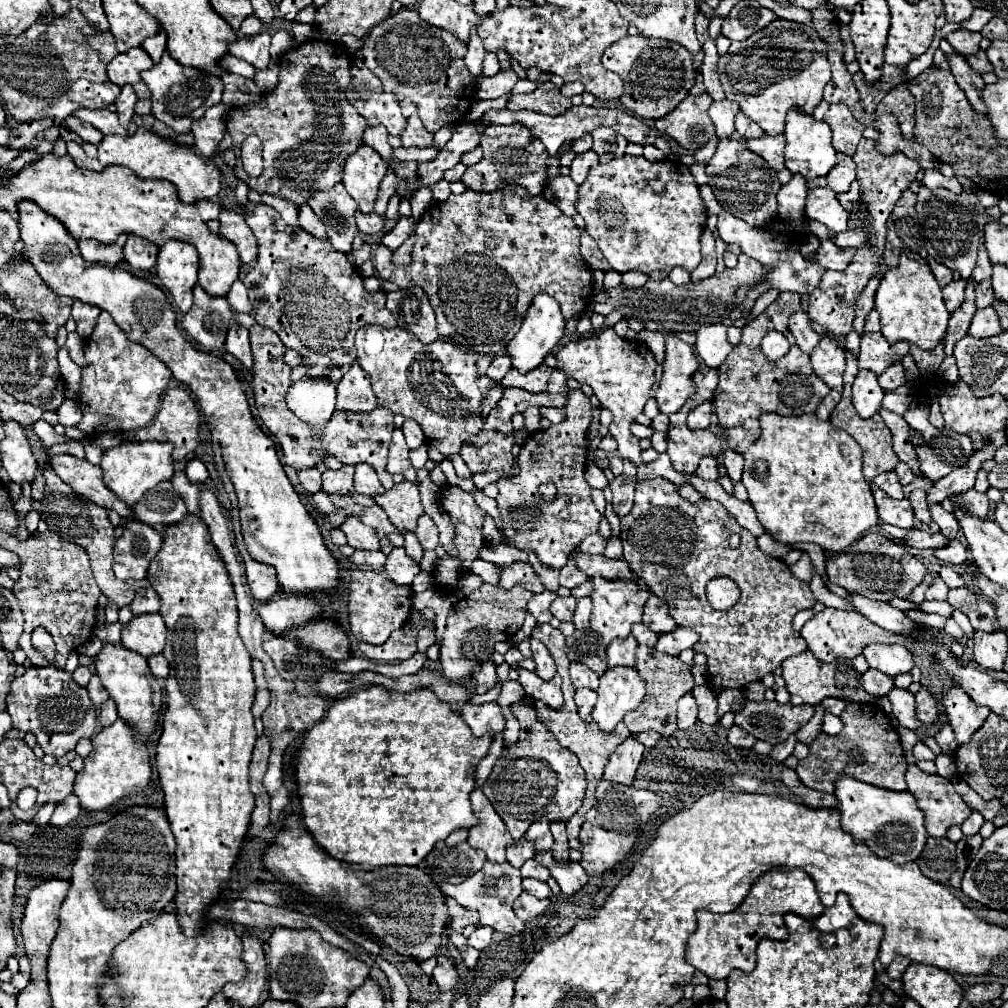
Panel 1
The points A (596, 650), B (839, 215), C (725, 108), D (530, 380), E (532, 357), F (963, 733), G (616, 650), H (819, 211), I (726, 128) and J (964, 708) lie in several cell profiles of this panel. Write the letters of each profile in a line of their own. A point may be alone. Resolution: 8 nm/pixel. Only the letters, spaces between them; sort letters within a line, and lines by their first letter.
A
B H
C I
D
E
F J
G

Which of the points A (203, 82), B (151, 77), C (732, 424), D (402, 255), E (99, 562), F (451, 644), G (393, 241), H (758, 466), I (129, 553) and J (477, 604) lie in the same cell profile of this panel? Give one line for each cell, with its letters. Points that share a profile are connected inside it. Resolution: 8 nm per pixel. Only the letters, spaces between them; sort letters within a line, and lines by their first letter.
A B
C
D
E
F J
G
H
I

